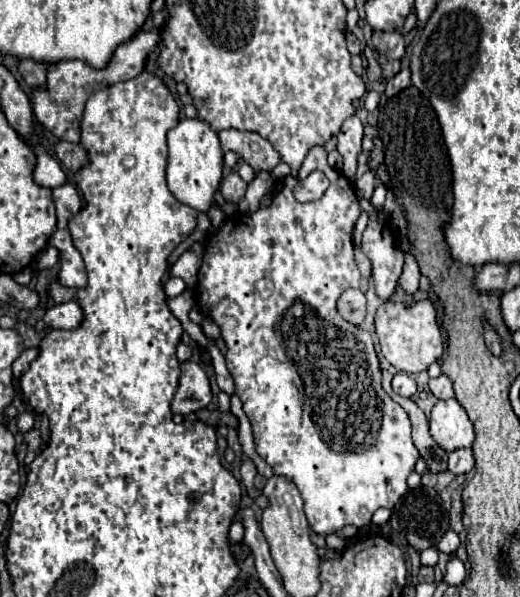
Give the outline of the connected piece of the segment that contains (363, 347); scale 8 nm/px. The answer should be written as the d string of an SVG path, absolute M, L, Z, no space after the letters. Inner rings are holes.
M315 145L305 157L305 161L299 169L299 177L287 175L281 181L281 187L279 187L279 191L273 197L269 207L259 209L253 215L239 215L237 213L237 215L225 219L221 229L211 237L207 251L203 255L201 267L199 267L197 307L203 311L203 315L211 317L221 329L221 337L225 339L225 345L227 345L227 355L225 355L227 369L231 371L231 375L235 379L235 393L239 395L239 399L243 399L243 411L245 411L247 419L251 421L253 437L255 437L255 449L269 463L273 473L287 475L297 485L297 489L303 497L303 503L305 503L305 515L309 519L311 531L315 531L317 535L337 533L345 525L365 527L365 525L371 523L371 517L379 507L393 509L393 505L407 493L407 475L415 469L415 463L419 459L419 451L411 441L411 423L409 423L407 413L381 387L381 369L379 369L377 353L373 349L371 335L367 331L347 323L335 309L339 295L347 287L369 287L369 283L361 277L357 263L355 263L355 257L353 257L351 237L353 237L353 229L355 229L359 215L361 215L361 207L359 207L359 201L357 201L357 195L355 195L355 187L351 185L351 181L341 171L329 167L325 147ZM315 169L323 171L327 175L327 179L331 181L331 185L321 199L309 201L309 203L299 203L293 197L293 187L297 185L297 179L305 179Z

